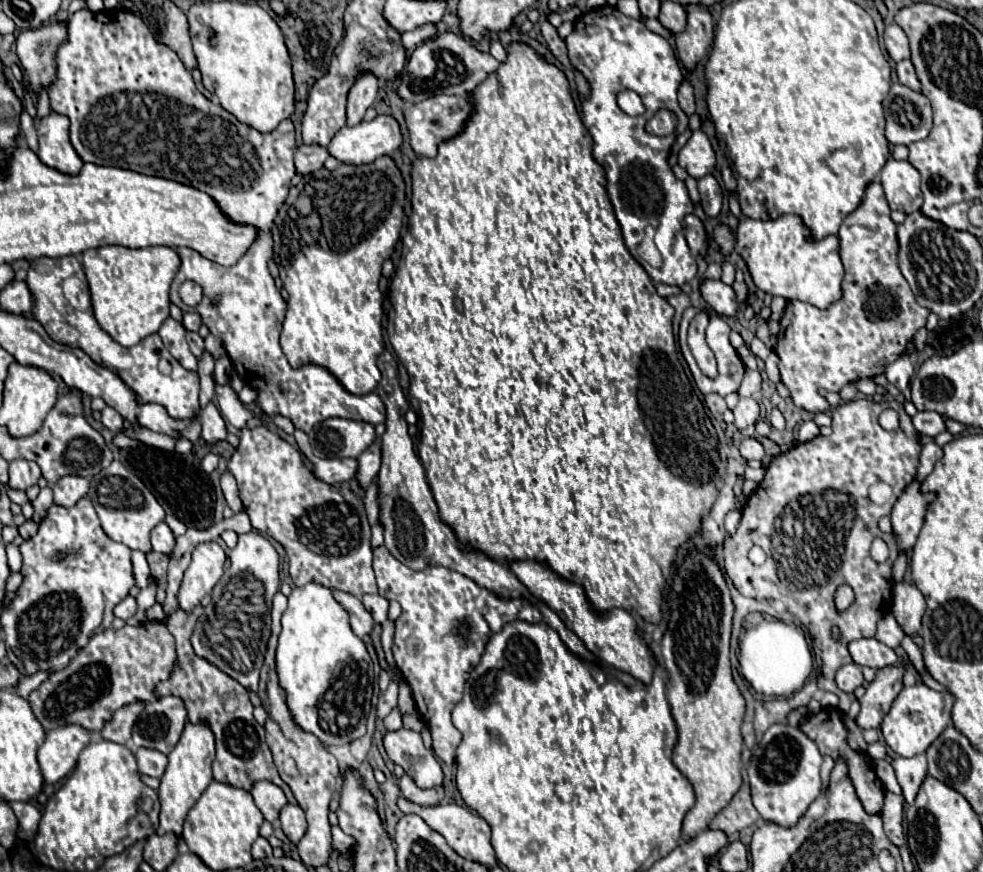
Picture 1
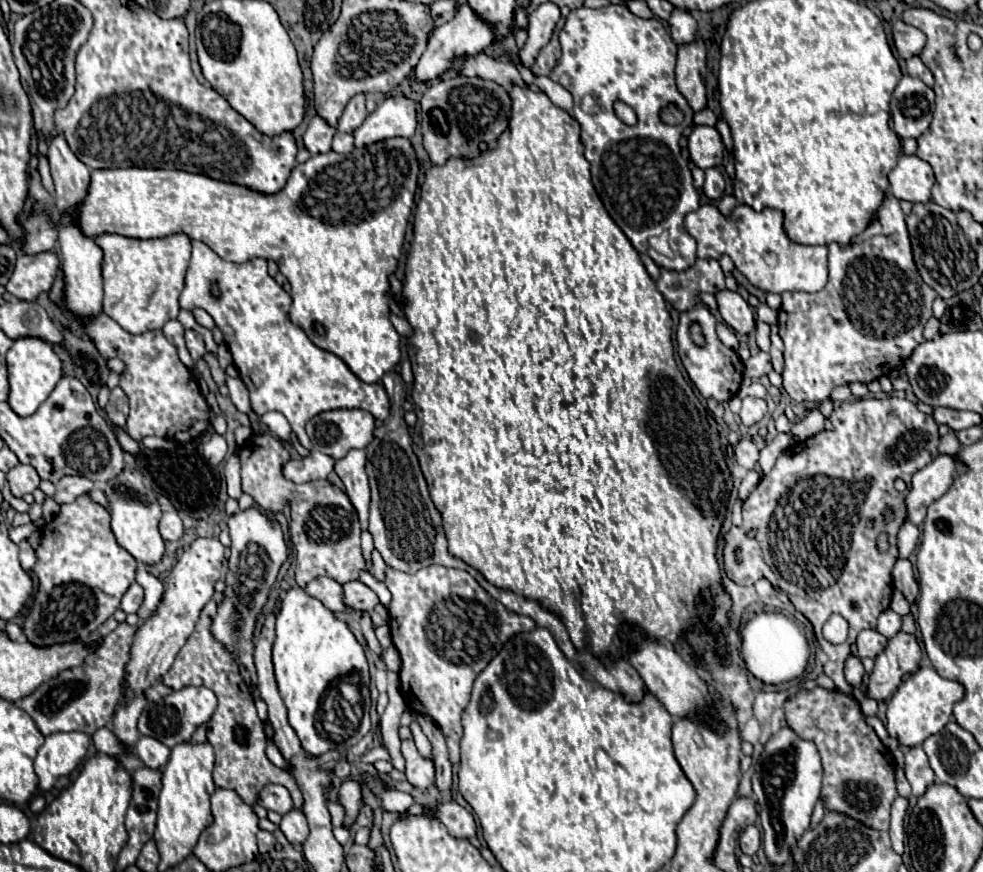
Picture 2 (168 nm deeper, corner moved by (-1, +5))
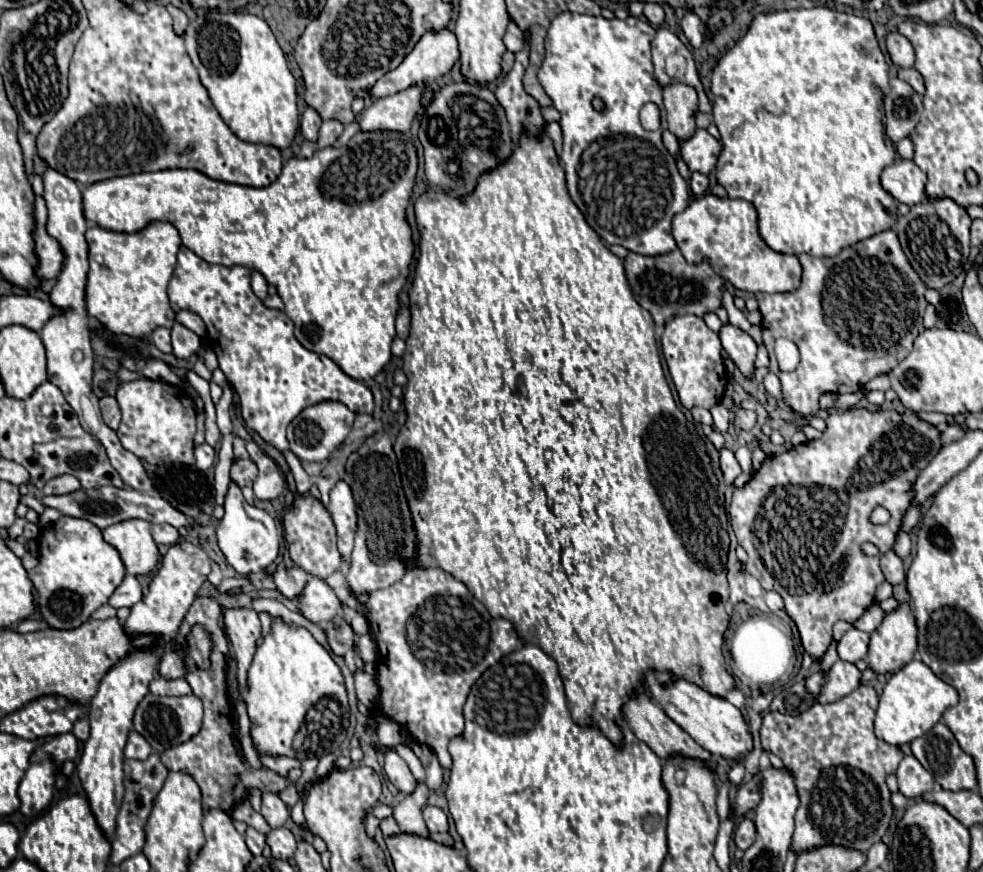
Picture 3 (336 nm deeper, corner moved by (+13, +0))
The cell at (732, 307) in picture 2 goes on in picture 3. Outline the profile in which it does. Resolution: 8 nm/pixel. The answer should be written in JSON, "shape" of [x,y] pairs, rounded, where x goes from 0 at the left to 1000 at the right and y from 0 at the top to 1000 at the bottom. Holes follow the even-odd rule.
{"shape":[[[743,369],[734,372],[730,385],[741,408],[749,415],[749,420],[759,431],[763,431],[767,427],[767,413],[769,413],[769,399],[771,399],[769,392],[759,381],[755,381],[751,374],[745,374]]]}

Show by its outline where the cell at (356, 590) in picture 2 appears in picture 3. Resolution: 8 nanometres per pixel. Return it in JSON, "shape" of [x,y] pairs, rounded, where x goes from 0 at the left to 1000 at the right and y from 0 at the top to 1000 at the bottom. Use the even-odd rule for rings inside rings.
{"shape":[[[315,661],[309,674],[309,683],[305,683],[303,688],[303,695],[313,711],[326,716],[338,711],[348,697],[348,690],[330,665],[321,665],[319,661]]]}

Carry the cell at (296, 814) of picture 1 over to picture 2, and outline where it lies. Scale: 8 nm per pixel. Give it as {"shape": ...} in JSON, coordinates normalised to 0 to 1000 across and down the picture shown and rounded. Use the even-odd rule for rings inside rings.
{"shape":[[[297,928],[295,932],[291,932],[287,937],[287,944],[285,944],[285,951],[287,955],[291,958],[291,962],[297,967],[297,969],[307,969],[313,960],[313,944],[311,944],[311,937],[307,930],[303,928]]]}

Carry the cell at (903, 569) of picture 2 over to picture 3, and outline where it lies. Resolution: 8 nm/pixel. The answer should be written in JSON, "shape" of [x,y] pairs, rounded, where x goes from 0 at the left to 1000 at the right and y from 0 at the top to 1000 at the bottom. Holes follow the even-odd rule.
{"shape":[[[903,631],[897,640],[895,640],[895,649],[897,649],[897,656],[899,656],[899,663],[907,670],[907,672],[914,672],[922,665],[922,656],[920,656],[920,649],[918,649],[918,642],[909,635],[909,631]]]}

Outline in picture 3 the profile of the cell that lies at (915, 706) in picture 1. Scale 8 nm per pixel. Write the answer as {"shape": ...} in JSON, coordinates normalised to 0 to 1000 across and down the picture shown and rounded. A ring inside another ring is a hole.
{"shape":[[[928,757],[914,771],[909,771],[901,782],[889,823],[889,839],[895,849],[907,856],[926,853],[930,846],[942,842],[950,830],[954,830],[960,814],[970,810],[973,803],[975,794],[966,784],[952,778],[948,768],[936,757]]]}

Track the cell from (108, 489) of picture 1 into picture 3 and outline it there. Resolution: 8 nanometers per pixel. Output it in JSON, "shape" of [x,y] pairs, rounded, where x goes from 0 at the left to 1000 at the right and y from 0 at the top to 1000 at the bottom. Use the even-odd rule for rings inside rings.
{"shape":[[[126,596],[114,601],[104,608],[104,617],[120,631],[130,658],[153,658],[159,651],[161,628],[153,612],[153,599]]]}

